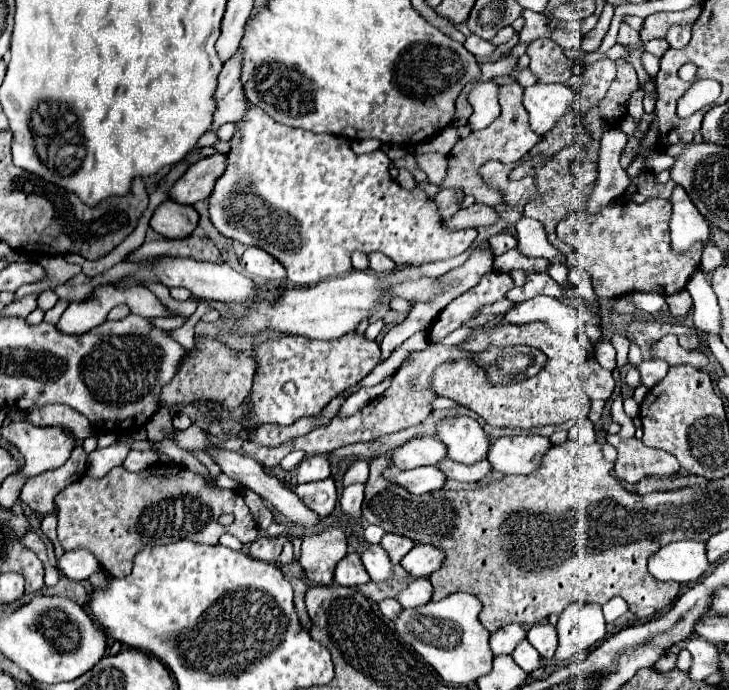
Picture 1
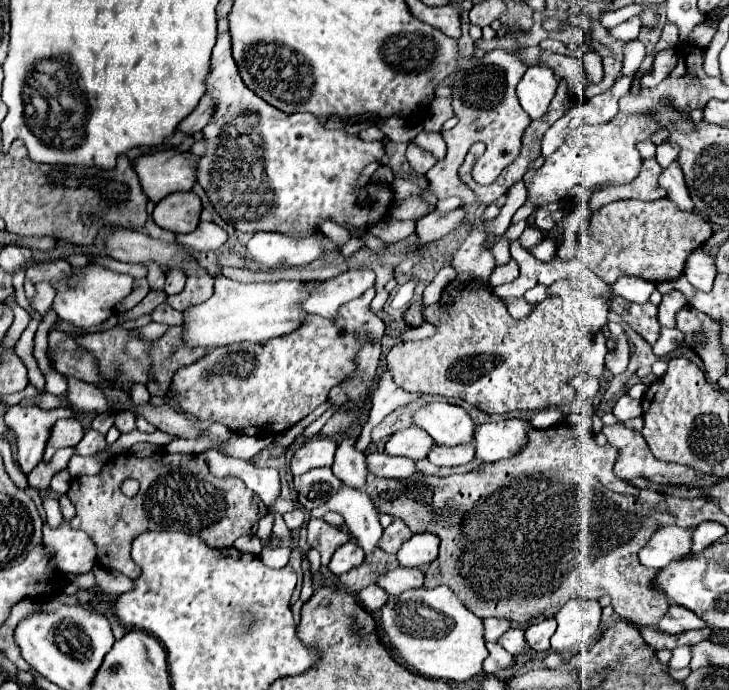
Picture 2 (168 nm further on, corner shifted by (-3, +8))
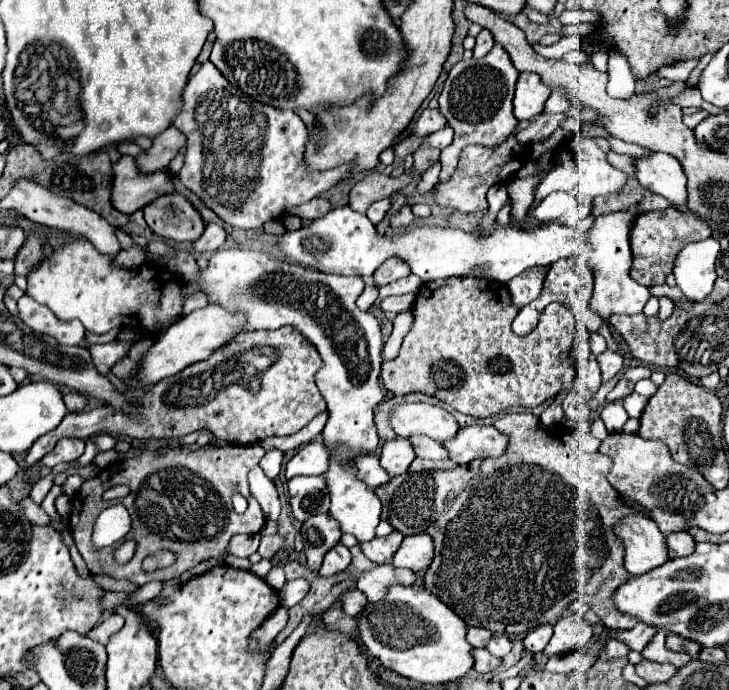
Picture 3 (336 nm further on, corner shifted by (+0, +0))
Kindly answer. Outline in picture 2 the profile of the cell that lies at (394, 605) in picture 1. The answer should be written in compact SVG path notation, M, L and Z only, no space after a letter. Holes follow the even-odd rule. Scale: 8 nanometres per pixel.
M369 584L361 592L357 592L357 602L363 604L369 612L377 612L381 608L381 604L385 604L387 598L389 598L387 592L383 588L379 588L377 584Z

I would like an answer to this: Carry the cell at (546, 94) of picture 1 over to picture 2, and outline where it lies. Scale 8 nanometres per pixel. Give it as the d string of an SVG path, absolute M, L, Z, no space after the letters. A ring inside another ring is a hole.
M545 66L527 68L527 72L523 74L517 86L517 96L523 110L531 116L531 120L537 120L547 112L557 86L559 86L559 80L551 68L545 68Z

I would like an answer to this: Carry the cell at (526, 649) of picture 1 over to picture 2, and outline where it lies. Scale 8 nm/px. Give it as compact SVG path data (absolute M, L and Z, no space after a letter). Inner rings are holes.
M511 628L511 630L507 630L505 636L501 636L497 642L499 642L509 654L519 656L519 654L525 652L525 646L527 646L523 634L525 634L525 632L523 632L521 628Z

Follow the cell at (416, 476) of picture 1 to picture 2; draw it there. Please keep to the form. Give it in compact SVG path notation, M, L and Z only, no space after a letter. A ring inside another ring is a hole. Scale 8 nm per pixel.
M385 452L367 454L367 468L371 474L381 478L409 478L417 472L415 462L409 458L395 458Z

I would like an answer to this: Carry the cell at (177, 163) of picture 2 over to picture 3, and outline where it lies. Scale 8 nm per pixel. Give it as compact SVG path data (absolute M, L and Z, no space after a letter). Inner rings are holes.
M122 156L114 164L112 204L124 214L132 214L148 206L154 198L172 192L174 192L172 176L166 170L144 174L138 170L134 156Z

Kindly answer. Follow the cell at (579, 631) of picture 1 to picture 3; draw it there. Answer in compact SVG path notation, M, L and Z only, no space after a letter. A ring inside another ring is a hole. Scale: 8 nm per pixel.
M572 612L556 622L554 636L550 644L544 648L544 654L550 658L556 654L566 654L584 648L590 642L590 638L592 638L592 626Z

